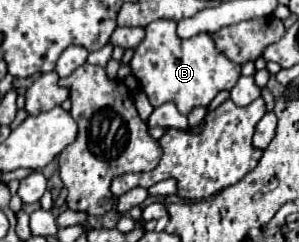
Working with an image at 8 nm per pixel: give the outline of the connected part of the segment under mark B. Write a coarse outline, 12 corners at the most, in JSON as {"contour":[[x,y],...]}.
{"contour":[[145,27],[131,71],[153,107],[207,107],[241,77],[207,33]]}

